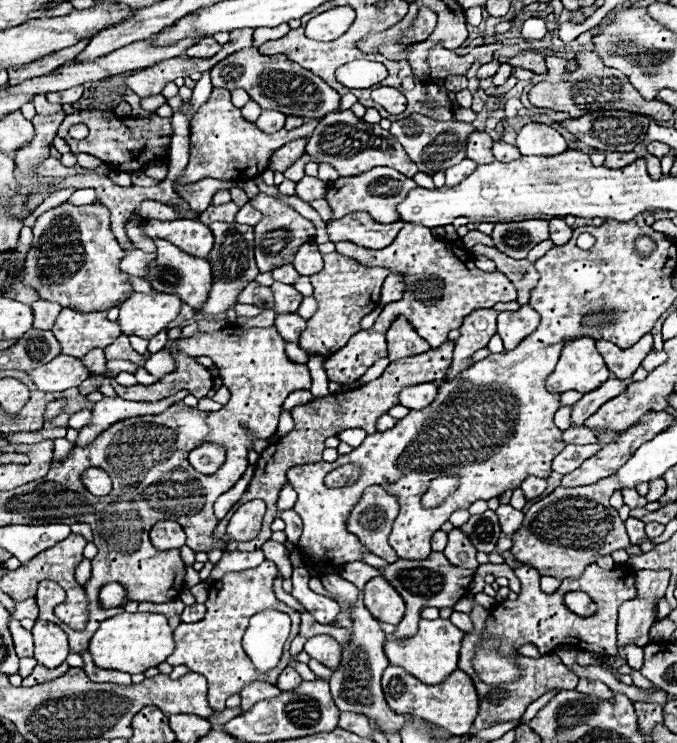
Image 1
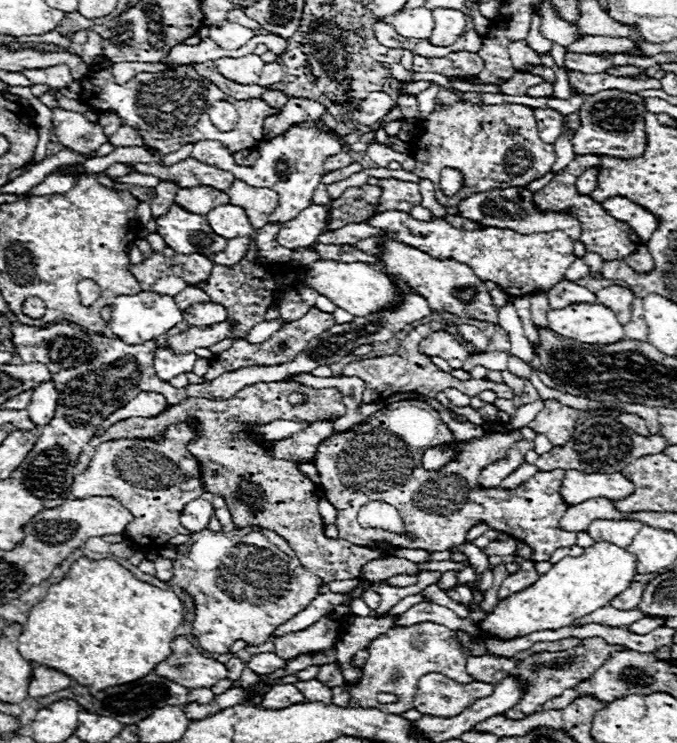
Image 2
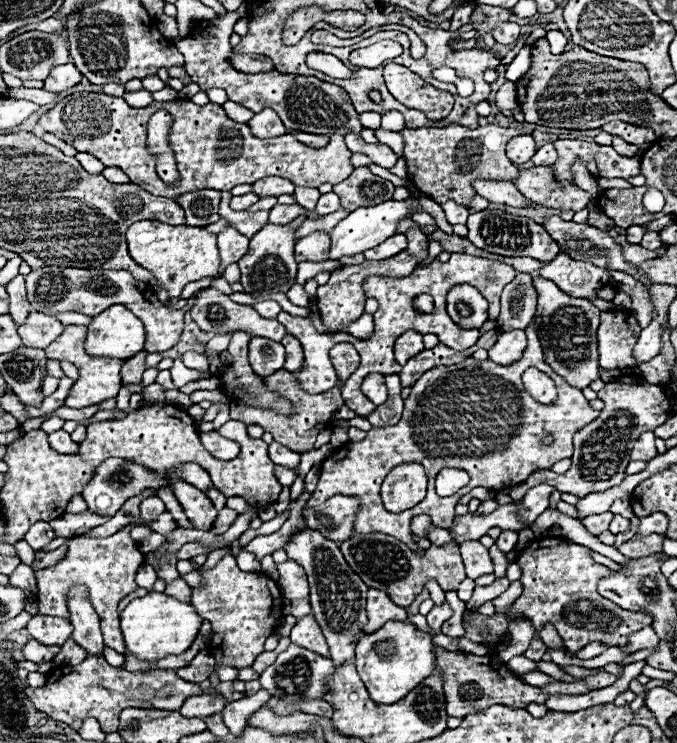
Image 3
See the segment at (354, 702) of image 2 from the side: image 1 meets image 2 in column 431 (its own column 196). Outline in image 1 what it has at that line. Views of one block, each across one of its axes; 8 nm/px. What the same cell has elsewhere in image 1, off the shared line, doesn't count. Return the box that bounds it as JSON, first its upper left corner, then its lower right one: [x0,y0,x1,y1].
[166,560,300,712]

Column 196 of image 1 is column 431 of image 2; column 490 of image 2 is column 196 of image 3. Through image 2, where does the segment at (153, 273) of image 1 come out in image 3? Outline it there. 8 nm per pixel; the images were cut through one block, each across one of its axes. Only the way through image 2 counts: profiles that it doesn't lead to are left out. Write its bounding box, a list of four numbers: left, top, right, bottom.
[192,288,286,340]

